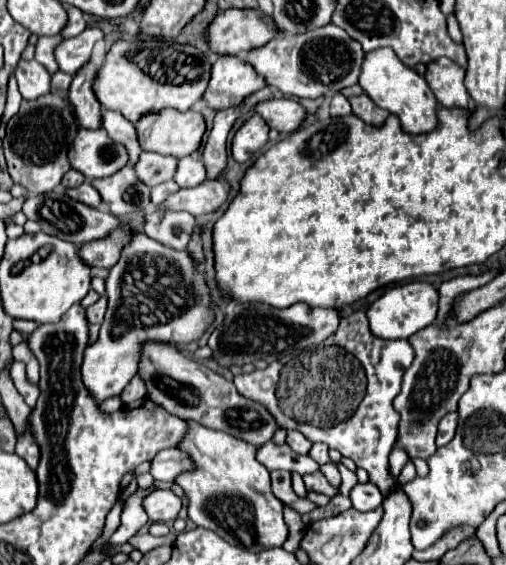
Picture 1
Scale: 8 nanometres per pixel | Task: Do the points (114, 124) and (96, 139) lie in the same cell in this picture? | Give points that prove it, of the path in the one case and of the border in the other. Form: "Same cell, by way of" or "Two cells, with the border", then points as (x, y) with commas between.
Two cells, with the border (102, 127), (107, 131), (107, 134), (109, 135), (109, 138), (111, 140), (116, 141), (117, 144), (124, 145), (125, 150), (128, 152), (130, 164)

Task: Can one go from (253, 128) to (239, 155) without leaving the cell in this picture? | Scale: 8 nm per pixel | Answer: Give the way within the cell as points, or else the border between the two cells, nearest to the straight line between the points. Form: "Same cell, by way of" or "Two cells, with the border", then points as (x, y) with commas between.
Same cell, by way of (244, 130), (238, 151)

